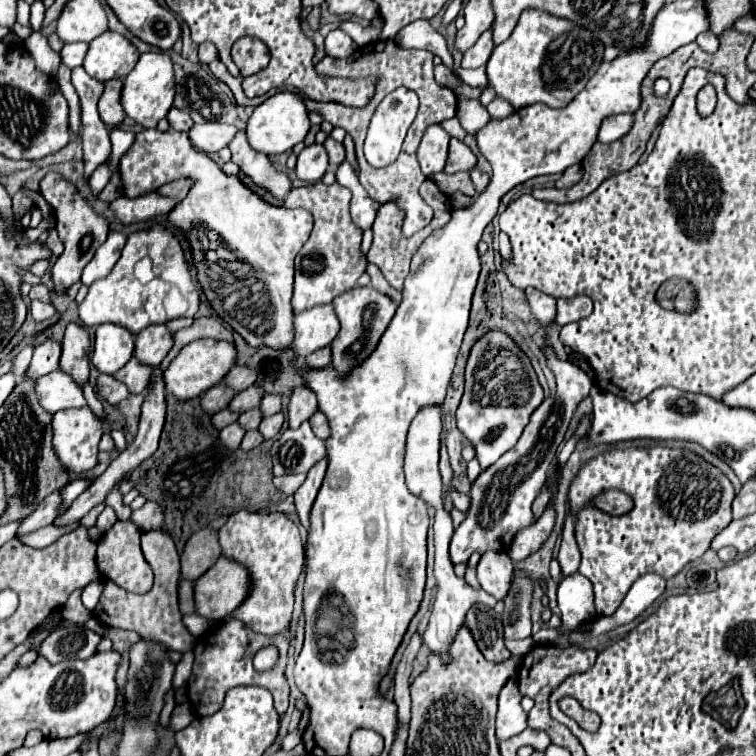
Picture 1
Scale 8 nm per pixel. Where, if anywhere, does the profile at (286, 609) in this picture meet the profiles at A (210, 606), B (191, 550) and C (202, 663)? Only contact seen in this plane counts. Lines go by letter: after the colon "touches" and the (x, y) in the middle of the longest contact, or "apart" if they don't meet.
A: touches (248, 582)
B: touches (218, 543)
C: touches (256, 632)

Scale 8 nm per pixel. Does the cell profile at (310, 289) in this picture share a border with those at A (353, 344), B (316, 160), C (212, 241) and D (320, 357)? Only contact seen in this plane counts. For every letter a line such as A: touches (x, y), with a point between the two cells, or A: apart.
A: touches (343, 292)
B: touches (309, 182)
C: touches (299, 250)
D: apart

